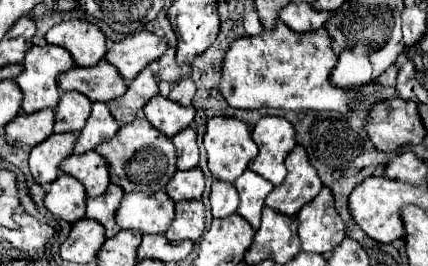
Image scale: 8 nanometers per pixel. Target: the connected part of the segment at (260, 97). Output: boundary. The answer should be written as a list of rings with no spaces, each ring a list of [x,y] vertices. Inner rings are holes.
[[[278,20],[276,28],[262,30],[256,36],[242,36],[230,44],[220,70],[220,92],[232,108],[260,110],[334,110],[348,114],[348,102],[356,96],[368,96],[380,90],[380,84],[370,82],[362,88],[342,90],[328,82],[336,64],[336,54],[330,48],[326,28],[298,34]]]

